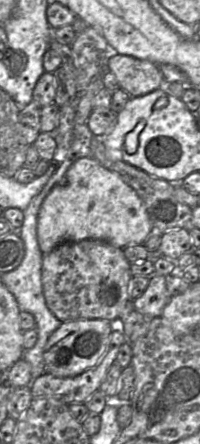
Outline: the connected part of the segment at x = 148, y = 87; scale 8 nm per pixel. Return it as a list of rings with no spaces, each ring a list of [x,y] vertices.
[[[112,53],[107,69],[115,75],[120,88],[131,97],[145,95],[166,84],[159,65],[148,60]]]

